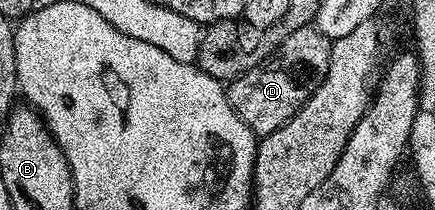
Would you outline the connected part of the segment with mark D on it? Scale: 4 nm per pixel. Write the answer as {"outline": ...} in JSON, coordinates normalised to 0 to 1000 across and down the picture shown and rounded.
{"outline":[[[717,119],[671,152],[616,276],[524,395],[526,490],[531,514],[540,514],[549,571],[559,571],[559,590],[568,590],[568,610],[577,610],[593,648],[651,610],[651,590],[660,590],[660,571],[678,557],[687,514],[715,476],[724,419],[743,400],[763,224],[761,186],[743,171]]]}

